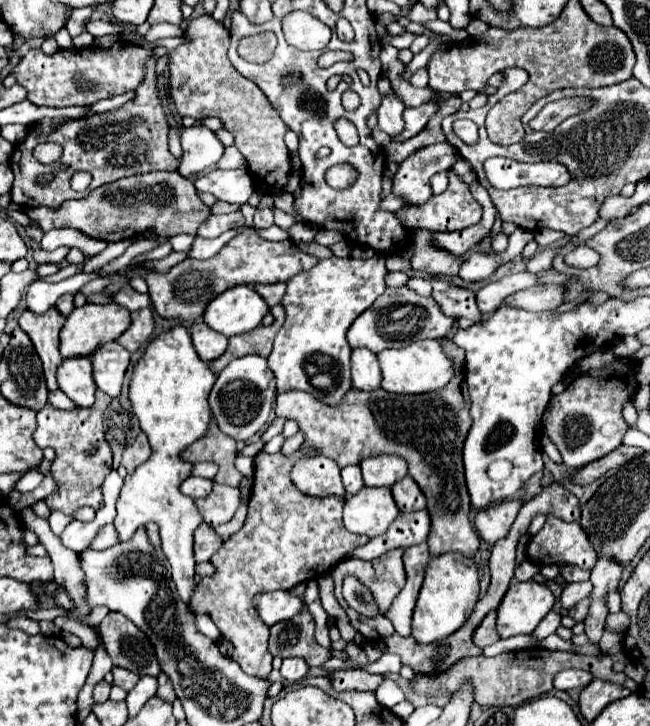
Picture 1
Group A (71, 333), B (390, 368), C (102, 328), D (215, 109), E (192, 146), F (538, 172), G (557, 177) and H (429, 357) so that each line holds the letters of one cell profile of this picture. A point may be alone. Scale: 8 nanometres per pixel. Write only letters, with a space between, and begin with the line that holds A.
A C
B H
D
E
F G

